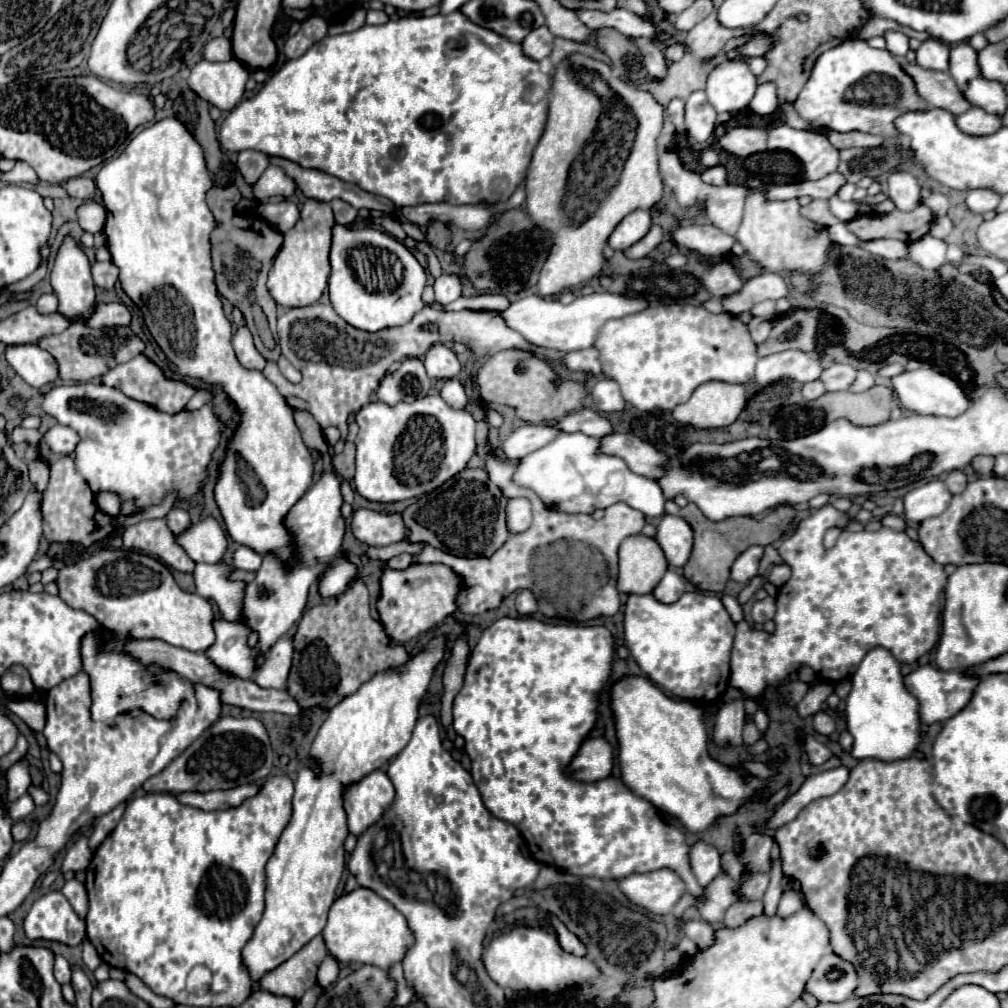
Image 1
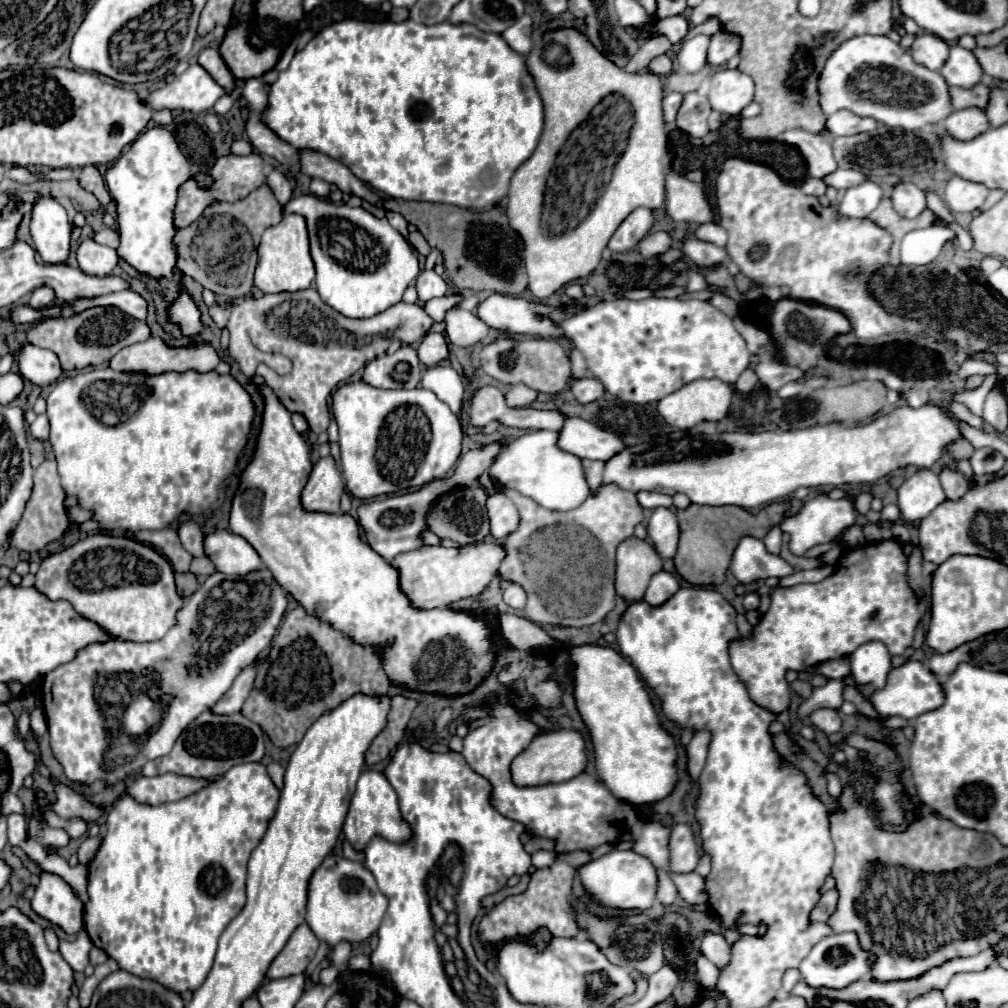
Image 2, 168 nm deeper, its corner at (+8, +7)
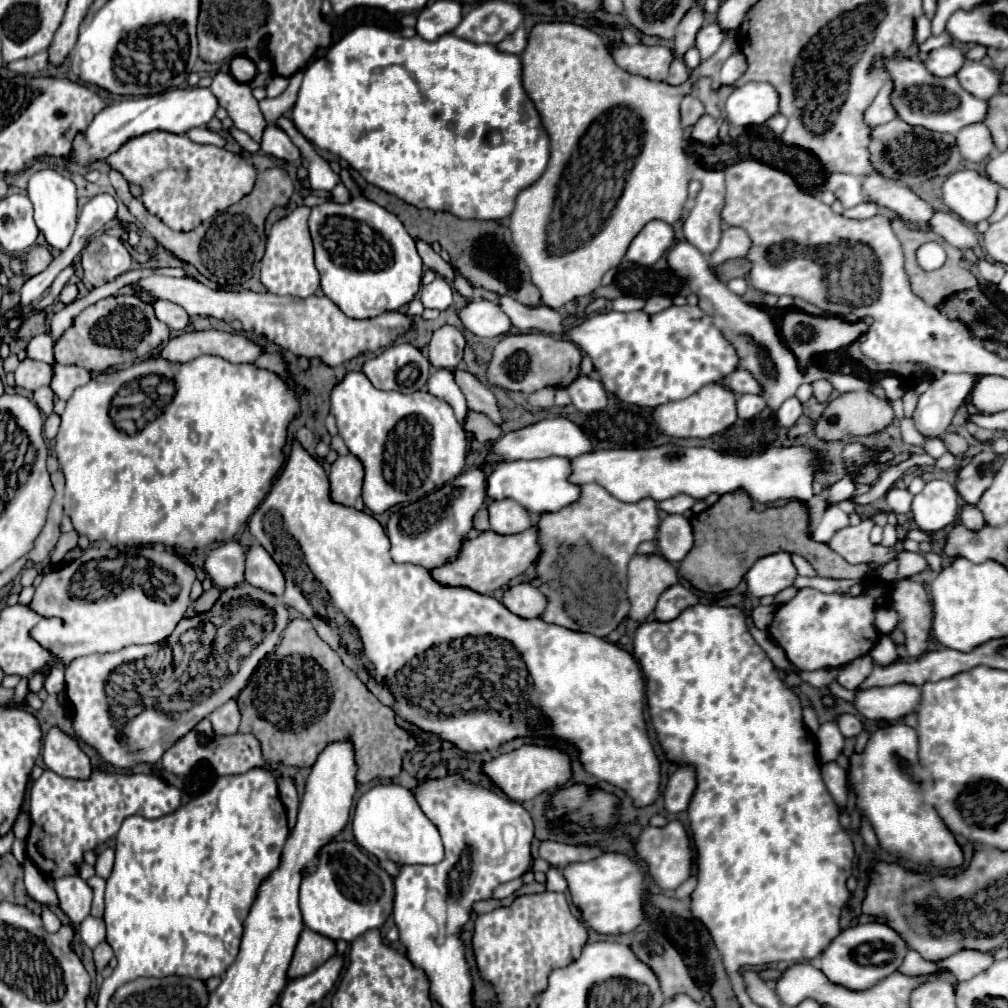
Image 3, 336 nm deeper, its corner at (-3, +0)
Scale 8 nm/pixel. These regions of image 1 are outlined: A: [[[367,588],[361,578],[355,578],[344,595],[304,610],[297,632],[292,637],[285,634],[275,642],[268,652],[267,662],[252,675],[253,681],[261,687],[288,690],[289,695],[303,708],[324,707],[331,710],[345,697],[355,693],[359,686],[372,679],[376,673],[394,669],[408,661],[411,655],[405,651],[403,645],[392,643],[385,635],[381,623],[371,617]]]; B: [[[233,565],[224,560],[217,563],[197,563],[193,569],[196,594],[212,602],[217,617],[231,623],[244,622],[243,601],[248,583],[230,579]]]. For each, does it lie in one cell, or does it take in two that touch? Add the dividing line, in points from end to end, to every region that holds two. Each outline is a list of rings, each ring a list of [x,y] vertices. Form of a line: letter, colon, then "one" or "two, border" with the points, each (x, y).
A: two, border (292, 636), (293, 653), (287, 679), (288, 690)
B: one

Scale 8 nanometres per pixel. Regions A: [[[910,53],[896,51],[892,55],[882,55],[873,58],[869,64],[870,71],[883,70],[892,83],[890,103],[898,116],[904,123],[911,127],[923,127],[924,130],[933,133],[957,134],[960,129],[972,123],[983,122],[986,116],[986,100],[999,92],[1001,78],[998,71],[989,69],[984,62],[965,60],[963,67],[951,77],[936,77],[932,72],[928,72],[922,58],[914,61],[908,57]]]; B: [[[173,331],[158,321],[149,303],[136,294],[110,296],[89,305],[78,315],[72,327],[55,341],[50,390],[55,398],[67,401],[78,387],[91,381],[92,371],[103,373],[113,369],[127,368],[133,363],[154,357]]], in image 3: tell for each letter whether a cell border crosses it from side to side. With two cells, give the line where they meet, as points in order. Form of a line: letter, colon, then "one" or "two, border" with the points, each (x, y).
A: two, border (954, 76), (969, 94), (985, 100)
B: two, border (55, 362), (75, 364), (90, 372)

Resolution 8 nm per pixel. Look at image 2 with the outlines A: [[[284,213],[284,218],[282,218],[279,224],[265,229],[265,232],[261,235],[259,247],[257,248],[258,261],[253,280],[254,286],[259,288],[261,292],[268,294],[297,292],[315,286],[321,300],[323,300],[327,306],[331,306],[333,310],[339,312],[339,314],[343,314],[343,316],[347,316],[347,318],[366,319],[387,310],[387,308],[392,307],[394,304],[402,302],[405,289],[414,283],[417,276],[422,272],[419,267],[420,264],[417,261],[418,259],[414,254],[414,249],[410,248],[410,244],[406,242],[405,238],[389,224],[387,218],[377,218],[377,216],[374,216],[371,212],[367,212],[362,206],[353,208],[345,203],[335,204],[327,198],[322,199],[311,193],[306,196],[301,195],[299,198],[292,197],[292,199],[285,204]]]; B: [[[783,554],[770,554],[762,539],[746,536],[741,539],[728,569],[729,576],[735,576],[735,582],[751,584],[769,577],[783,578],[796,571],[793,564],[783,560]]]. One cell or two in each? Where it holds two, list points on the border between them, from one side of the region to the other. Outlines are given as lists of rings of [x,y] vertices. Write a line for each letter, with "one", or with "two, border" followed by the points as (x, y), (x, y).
A: two, border (285, 214), (298, 213), (305, 220), (309, 252), (314, 267), (313, 285)
B: one

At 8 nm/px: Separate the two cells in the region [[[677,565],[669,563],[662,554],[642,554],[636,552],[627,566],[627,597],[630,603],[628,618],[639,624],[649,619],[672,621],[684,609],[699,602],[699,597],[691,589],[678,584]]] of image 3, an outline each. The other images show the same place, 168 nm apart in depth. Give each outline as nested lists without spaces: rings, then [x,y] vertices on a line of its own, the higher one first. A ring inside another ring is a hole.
[[[636,552],[633,557],[630,558],[627,566],[627,597],[631,605],[628,612],[629,619],[633,619],[633,621],[637,621],[639,624],[652,619],[660,594],[663,593],[665,589],[668,589],[668,587],[678,584],[679,572],[677,568],[677,565],[669,563],[668,560],[658,552],[654,552],[654,554]]]
[[[681,584],[672,585],[660,594],[652,619],[658,621],[672,621],[684,609],[699,602],[699,597],[691,589]]]

